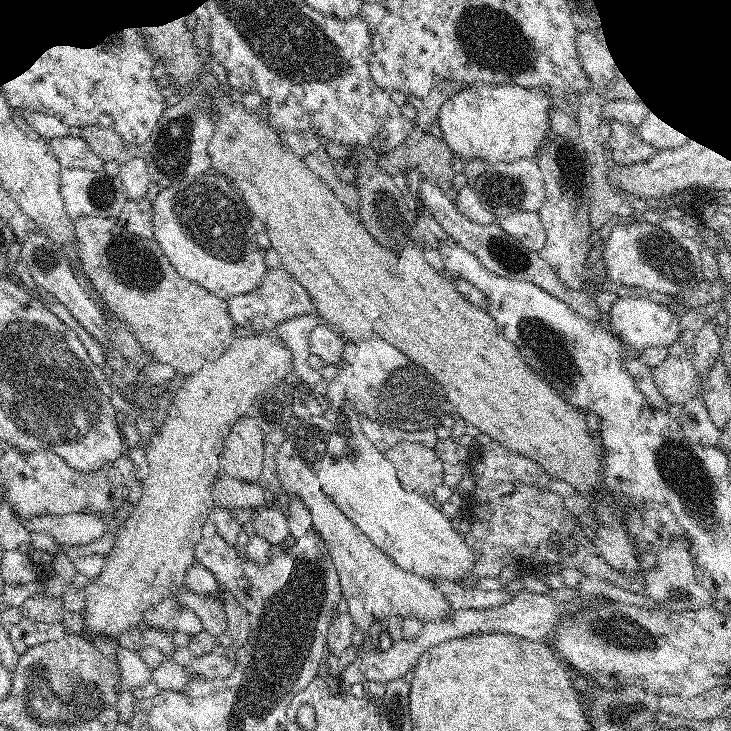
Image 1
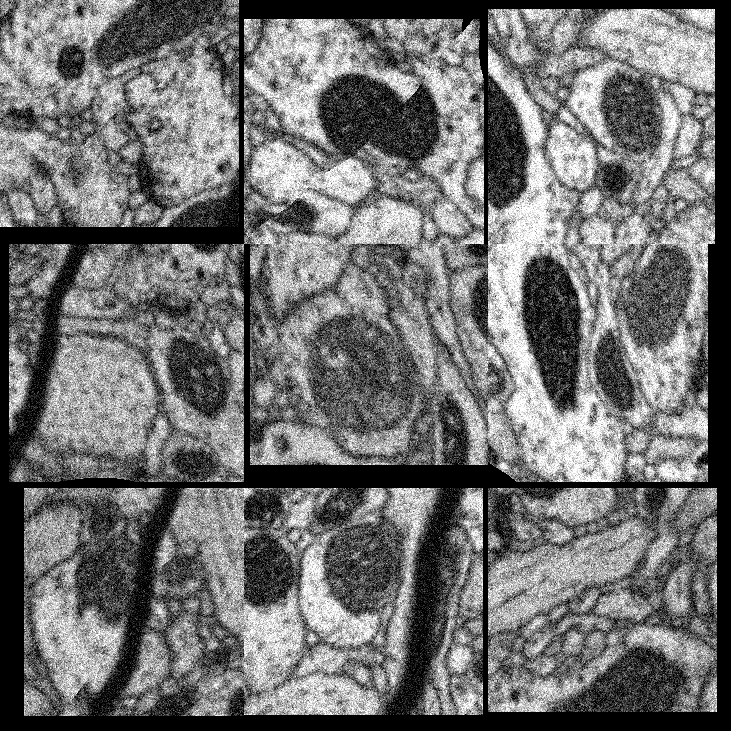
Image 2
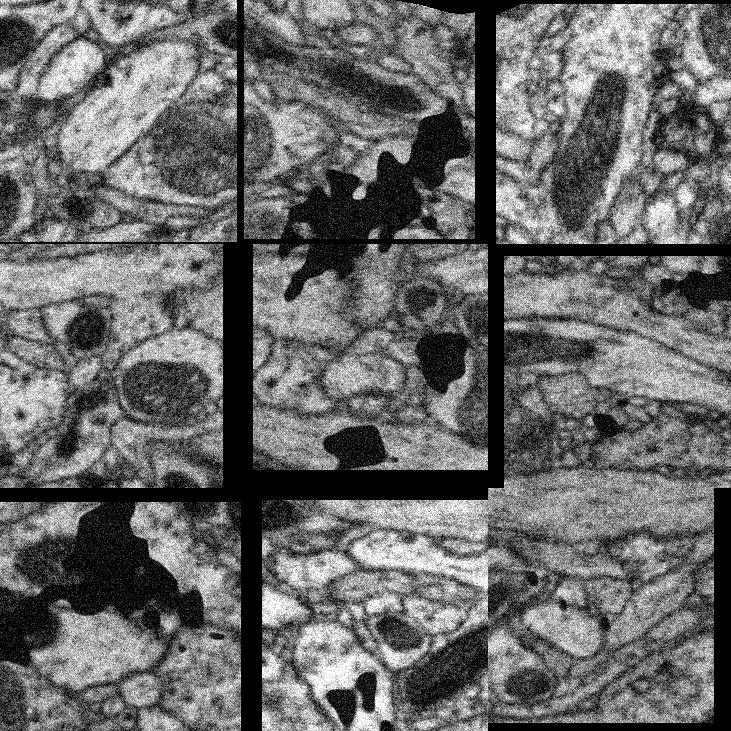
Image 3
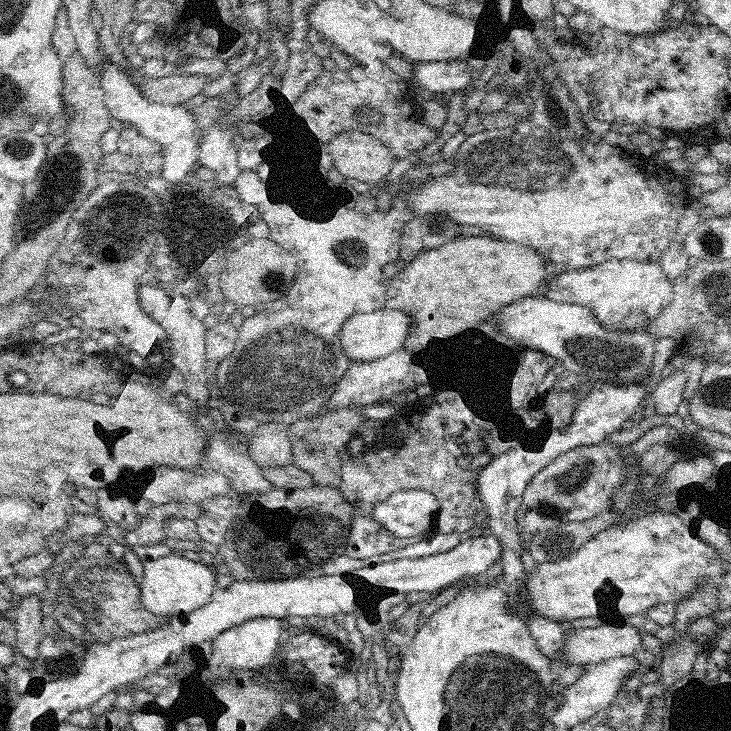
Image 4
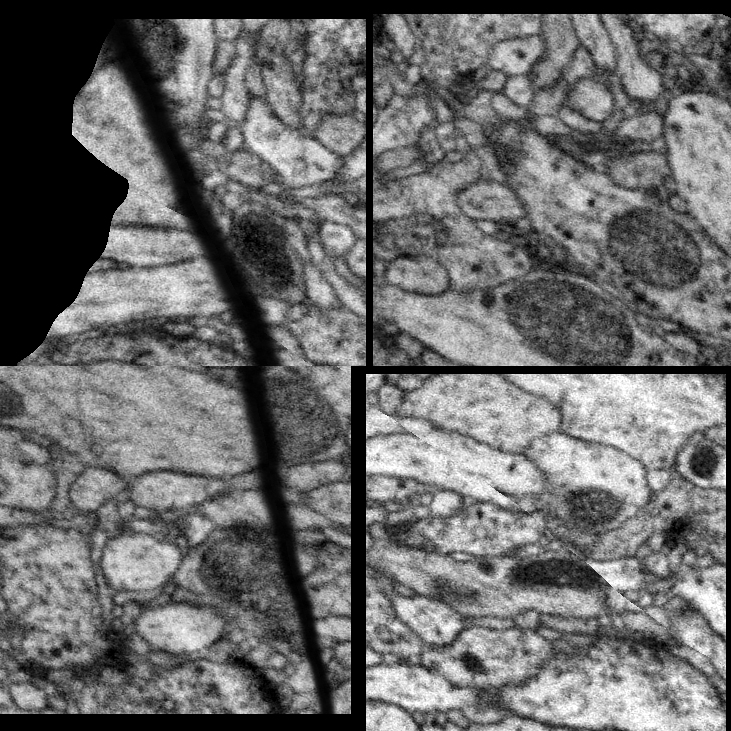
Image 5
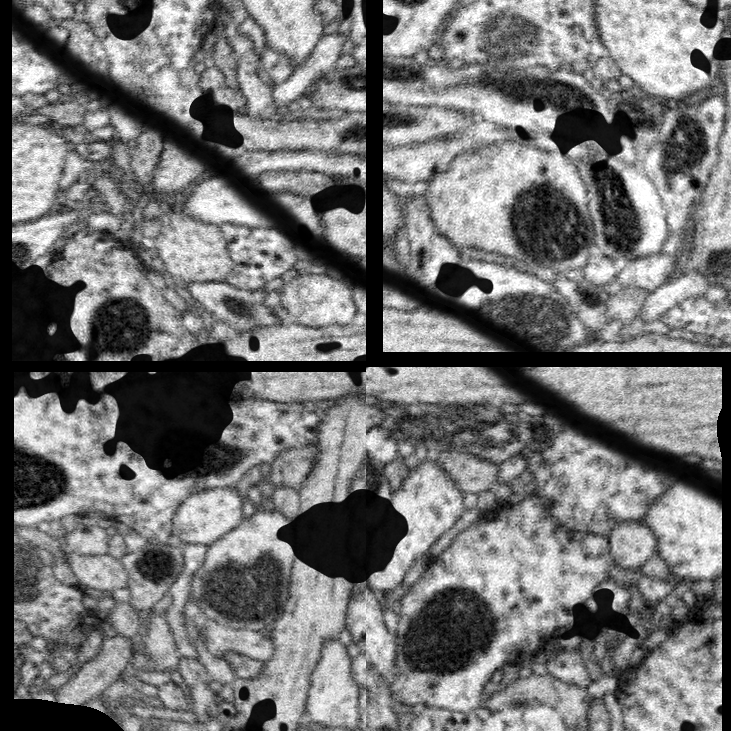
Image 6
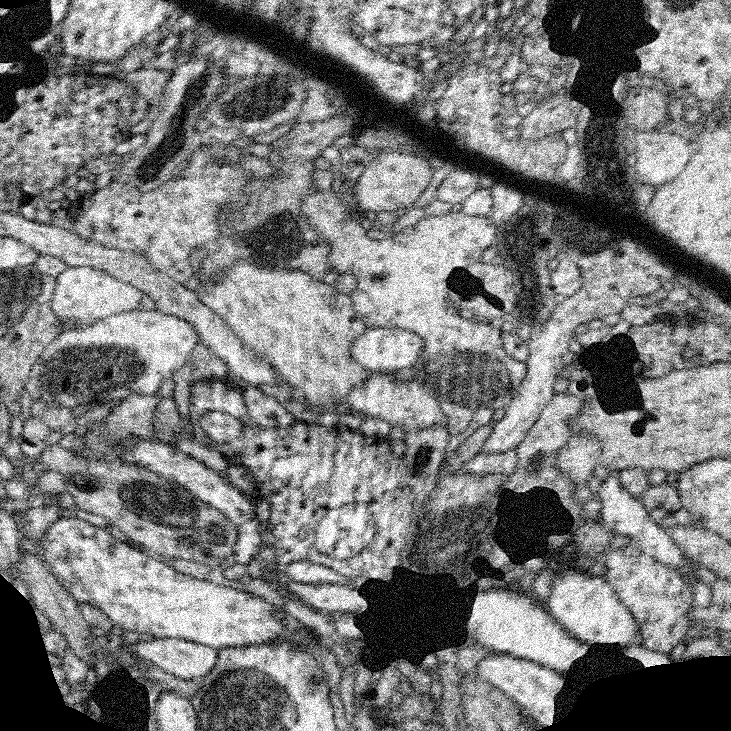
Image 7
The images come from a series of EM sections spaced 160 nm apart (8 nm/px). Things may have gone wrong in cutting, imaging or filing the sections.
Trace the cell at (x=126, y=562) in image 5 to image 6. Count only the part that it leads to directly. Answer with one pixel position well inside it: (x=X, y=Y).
(x=203, y=519)

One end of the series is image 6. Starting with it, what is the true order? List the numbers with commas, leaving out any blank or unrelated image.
6, 2, 1, 3, 5, 4, 7

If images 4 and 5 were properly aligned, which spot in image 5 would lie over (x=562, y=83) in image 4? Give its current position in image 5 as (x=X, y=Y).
(x=642, y=263)

